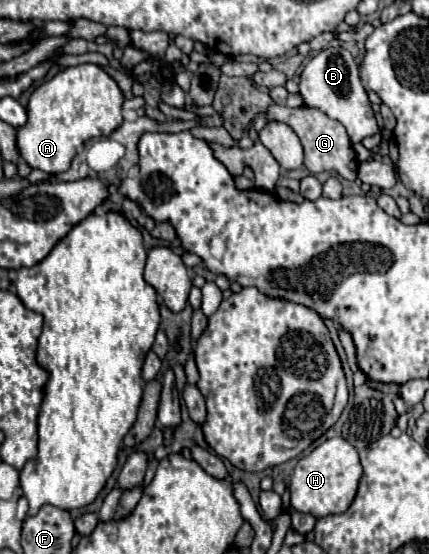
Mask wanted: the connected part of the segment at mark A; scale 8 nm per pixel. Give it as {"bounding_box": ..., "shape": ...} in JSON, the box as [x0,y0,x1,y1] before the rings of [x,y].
{"bounding_box":[18,63,124,173],"shape":[[[84,63],[60,71],[54,79],[42,83],[30,97],[28,123],[18,129],[20,157],[44,173],[62,173],[70,167],[82,141],[108,137],[122,125],[124,93],[118,83],[94,63]]]}

